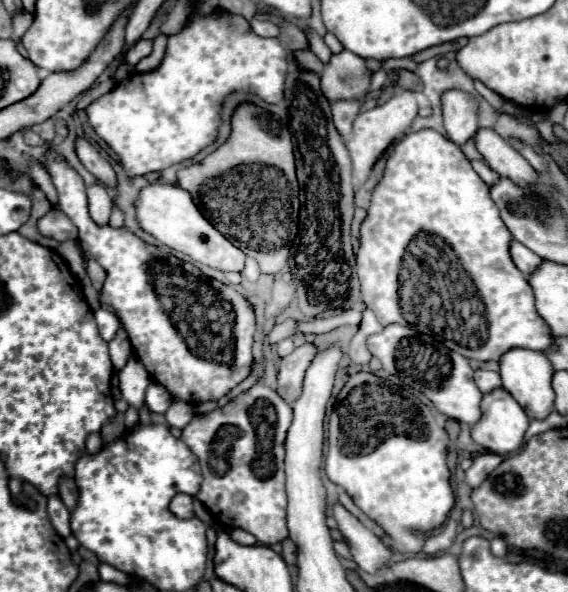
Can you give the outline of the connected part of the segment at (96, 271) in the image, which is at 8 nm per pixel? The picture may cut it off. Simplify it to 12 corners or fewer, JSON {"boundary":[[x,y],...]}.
{"boundary":[[89,260],[87,274],[95,290],[101,290],[107,274],[95,260]]}

